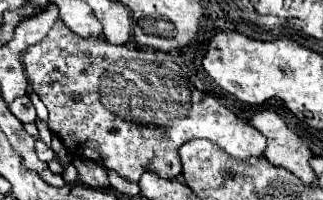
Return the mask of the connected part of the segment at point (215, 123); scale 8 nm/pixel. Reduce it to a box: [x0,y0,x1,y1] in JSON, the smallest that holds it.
[23,18,265,182]

